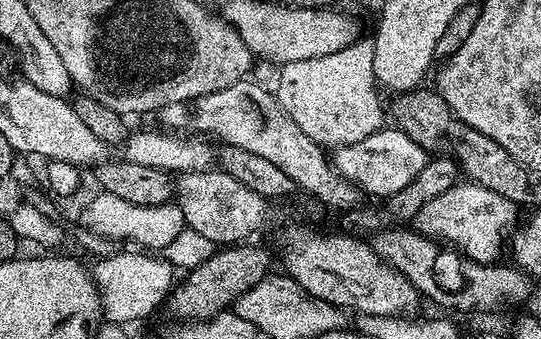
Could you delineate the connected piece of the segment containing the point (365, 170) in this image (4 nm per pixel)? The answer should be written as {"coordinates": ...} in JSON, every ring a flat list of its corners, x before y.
{"coordinates":[[383,127,360,143,343,145,332,153,332,164,340,176,357,185,363,194,371,193,378,199,390,198,416,179,427,163,428,154,404,130,397,127]]}

